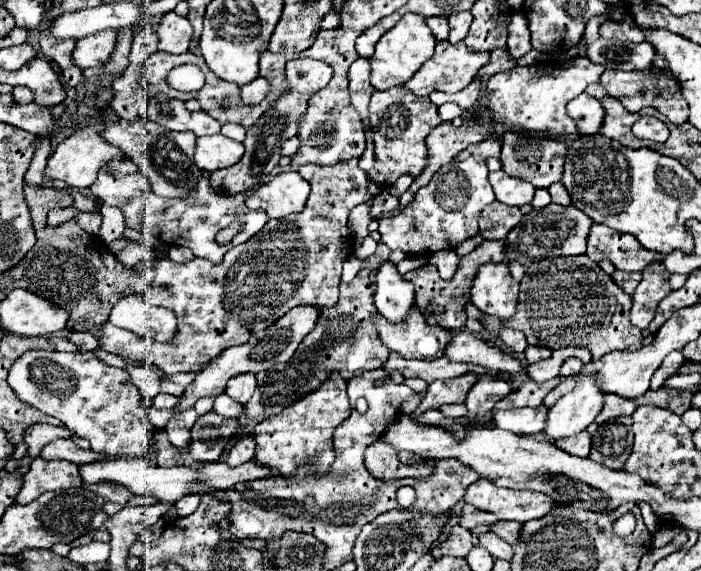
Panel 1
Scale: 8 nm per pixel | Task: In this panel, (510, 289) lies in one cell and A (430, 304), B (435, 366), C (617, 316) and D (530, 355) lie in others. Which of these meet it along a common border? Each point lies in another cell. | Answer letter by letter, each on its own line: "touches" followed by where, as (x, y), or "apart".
A: touches (476, 274)
B: apart
C: touches (514, 312)
D: apart

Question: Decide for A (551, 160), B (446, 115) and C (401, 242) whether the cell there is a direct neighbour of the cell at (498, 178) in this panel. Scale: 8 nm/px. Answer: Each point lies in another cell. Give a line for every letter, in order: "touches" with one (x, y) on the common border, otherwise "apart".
A: touches (518, 177)
B: apart
C: touches (491, 186)

